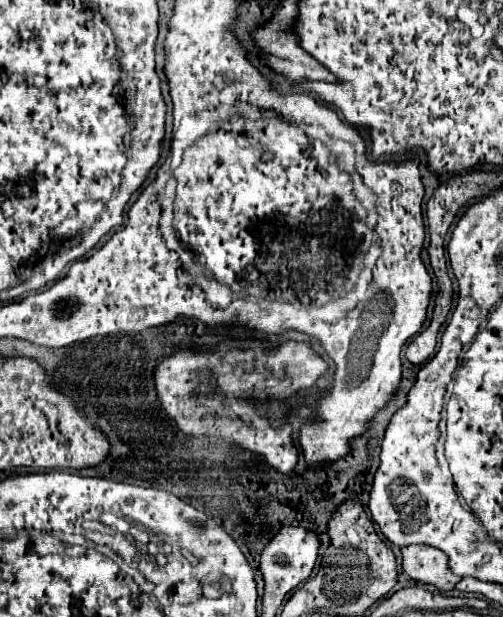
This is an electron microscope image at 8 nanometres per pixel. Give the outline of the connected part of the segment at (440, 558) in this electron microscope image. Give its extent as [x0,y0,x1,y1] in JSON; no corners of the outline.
[403,545,459,591]

